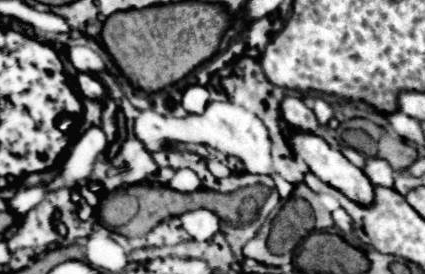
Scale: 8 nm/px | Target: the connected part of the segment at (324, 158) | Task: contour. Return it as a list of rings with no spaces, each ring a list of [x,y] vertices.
[[[294,132],[292,138],[290,138],[290,144],[292,144],[294,152],[296,152],[298,156],[302,156],[302,160],[310,166],[310,170],[312,170],[322,182],[326,182],[326,184],[330,184],[332,188],[340,190],[346,198],[354,200],[354,202],[360,204],[360,206],[370,206],[370,204],[374,202],[374,184],[368,180],[368,176],[366,176],[360,168],[356,168],[354,164],[350,164],[350,162],[342,156],[340,150],[330,148],[324,138],[314,136],[314,134]]]

